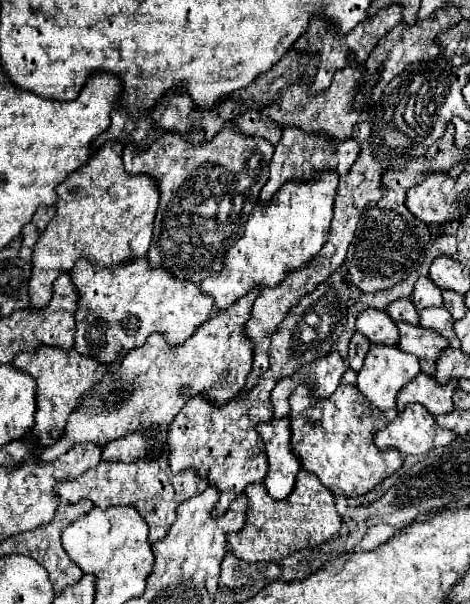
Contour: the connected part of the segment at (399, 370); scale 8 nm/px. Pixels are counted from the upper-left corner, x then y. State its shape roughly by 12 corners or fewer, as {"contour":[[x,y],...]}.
{"contour":[[373,345],[357,389],[381,411],[419,373],[399,347]]}

